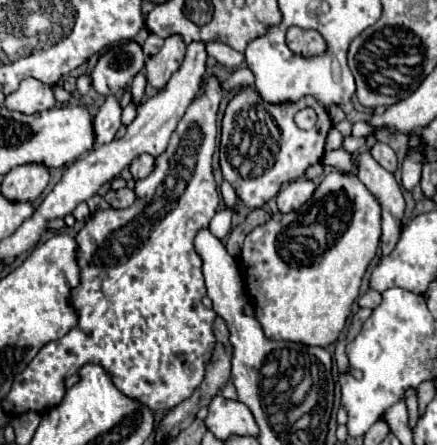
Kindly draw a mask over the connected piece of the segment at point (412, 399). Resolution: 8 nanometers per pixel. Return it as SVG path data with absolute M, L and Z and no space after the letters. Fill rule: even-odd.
M412 388L406 391L405 402L409 412L409 426L412 429L418 419L418 396L417 392Z

